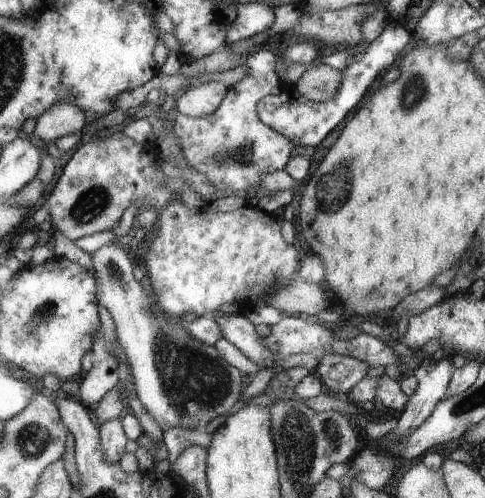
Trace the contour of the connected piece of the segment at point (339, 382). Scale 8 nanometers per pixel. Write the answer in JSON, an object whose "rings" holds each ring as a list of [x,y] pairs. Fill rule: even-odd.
{"rings":[[[333,353],[325,355],[315,368],[326,391],[335,398],[346,397],[369,372],[370,364],[347,355]]]}

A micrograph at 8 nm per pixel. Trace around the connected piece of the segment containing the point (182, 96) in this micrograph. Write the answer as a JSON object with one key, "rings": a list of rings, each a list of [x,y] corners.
{"rings":[[[222,81],[201,83],[178,94],[176,109],[188,117],[208,117],[225,100],[230,87]]]}

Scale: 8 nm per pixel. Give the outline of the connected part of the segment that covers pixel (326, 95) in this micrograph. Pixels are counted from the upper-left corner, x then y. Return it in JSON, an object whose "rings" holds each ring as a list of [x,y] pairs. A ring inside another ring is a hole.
{"rings":[[[320,63],[318,66],[308,68],[307,72],[295,83],[295,87],[308,99],[326,103],[337,96],[343,77],[343,70]]]}

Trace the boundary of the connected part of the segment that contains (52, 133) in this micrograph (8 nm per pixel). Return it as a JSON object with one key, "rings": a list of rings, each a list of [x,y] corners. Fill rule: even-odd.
{"rings":[[[61,101],[38,118],[32,137],[41,144],[57,142],[67,134],[82,134],[87,124],[88,114],[79,105]]]}

